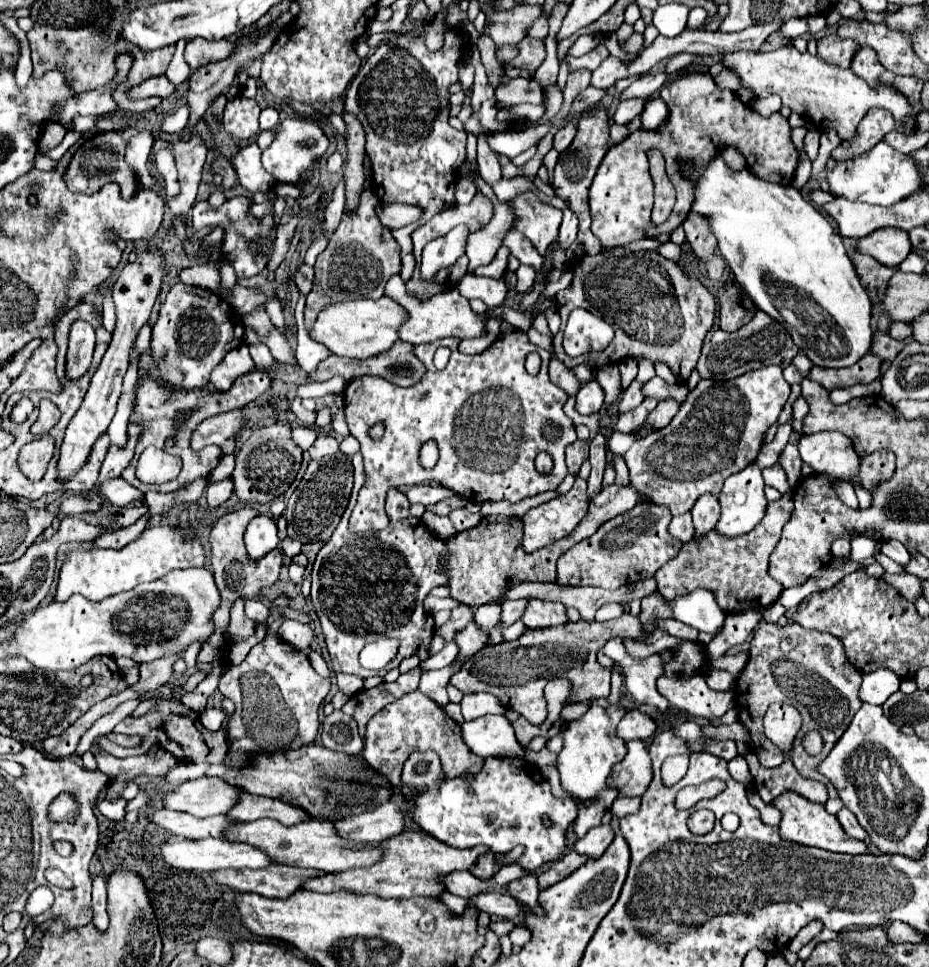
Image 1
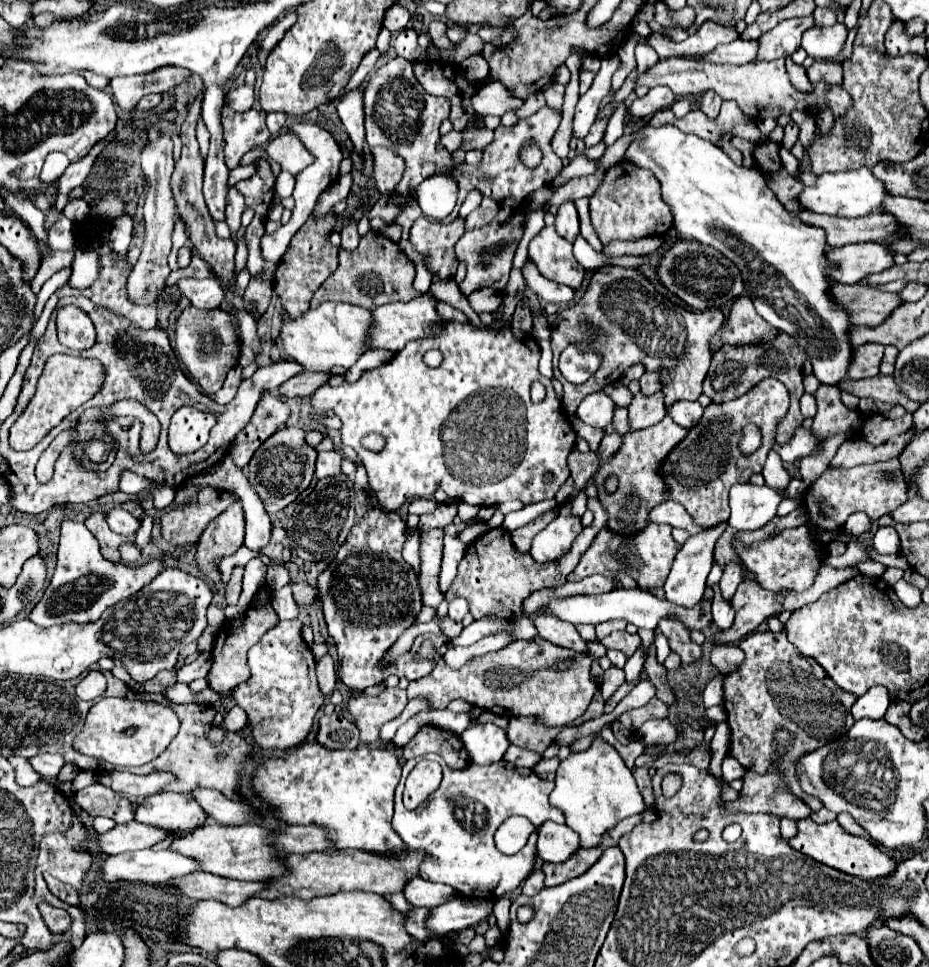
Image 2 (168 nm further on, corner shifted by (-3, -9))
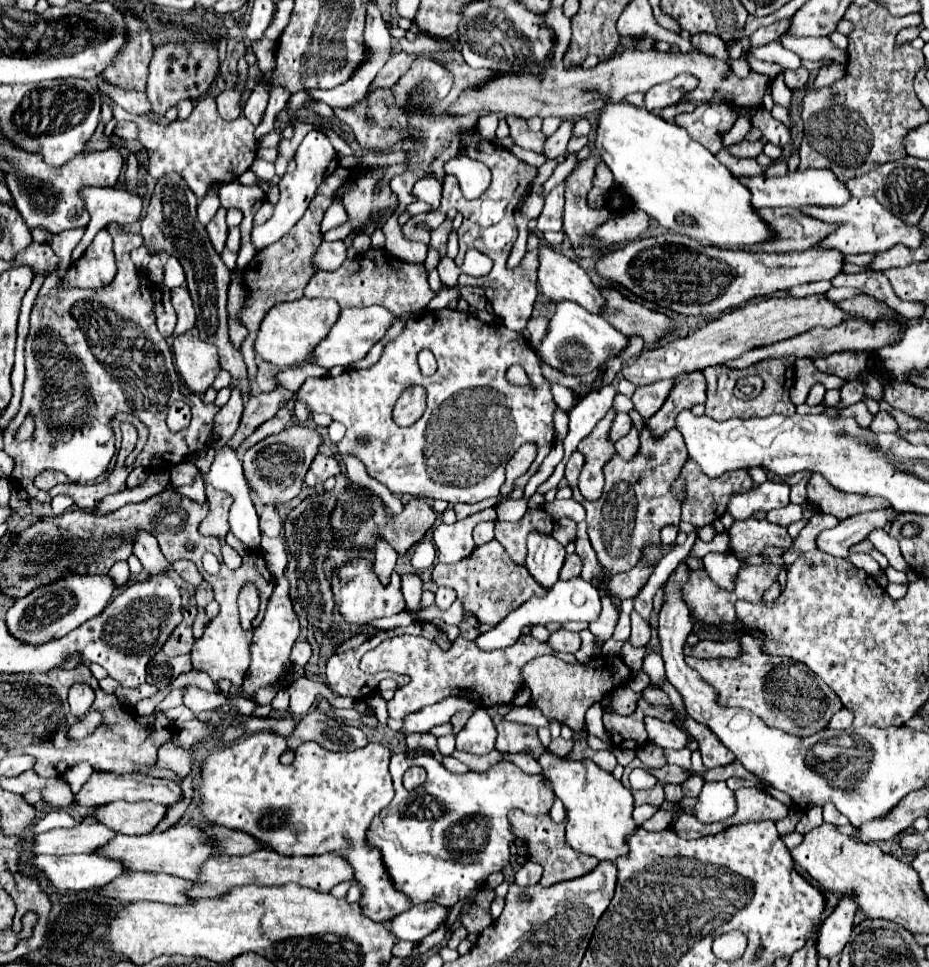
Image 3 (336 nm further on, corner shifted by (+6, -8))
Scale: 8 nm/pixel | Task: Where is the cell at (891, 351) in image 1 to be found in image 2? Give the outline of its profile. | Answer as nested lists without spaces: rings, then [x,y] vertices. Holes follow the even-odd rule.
[[[862,344],[852,350],[848,378],[850,380],[872,378],[878,374],[880,362],[882,362],[882,346],[880,344]]]

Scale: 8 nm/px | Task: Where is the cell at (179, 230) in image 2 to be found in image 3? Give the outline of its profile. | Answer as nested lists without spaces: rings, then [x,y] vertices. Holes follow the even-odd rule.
[[[173,287],[171,289],[171,299],[173,299],[173,307],[177,311],[177,327],[173,331],[173,335],[181,335],[187,329],[193,327],[195,323],[195,311],[193,311],[193,301],[191,295],[187,291],[187,287]]]

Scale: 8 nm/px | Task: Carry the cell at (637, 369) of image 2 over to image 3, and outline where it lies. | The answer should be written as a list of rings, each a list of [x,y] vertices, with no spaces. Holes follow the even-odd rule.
[[[632,337],[629,342],[628,347],[619,356],[623,363],[628,363],[631,359],[638,357],[643,350],[644,341],[641,337]]]

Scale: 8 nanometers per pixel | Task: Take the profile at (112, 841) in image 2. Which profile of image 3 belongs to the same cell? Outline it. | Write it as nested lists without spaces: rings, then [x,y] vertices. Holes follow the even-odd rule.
[[[79,823],[73,829],[53,829],[49,833],[37,835],[35,839],[35,853],[51,853],[51,855],[71,855],[71,853],[95,853],[101,849],[101,845],[109,843],[117,835],[115,831],[109,831],[109,827],[87,825]]]

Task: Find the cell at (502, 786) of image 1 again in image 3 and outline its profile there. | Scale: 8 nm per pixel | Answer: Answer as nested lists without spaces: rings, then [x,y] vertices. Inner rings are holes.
[[[393,755],[391,765],[421,765],[427,769],[427,781],[413,791],[405,791],[401,785],[401,773],[391,773],[395,783],[395,797],[391,805],[373,819],[371,827],[367,829],[367,841],[381,849],[383,863],[393,877],[395,887],[411,897],[415,905],[435,901],[439,905],[453,907],[457,901],[463,901],[465,897],[475,893],[477,883],[485,883],[491,873],[501,873],[511,861],[511,845],[517,837],[513,835],[513,831],[509,831],[509,811],[519,809],[527,815],[549,815],[555,801],[555,795],[547,787],[543,775],[527,775],[509,761],[501,761],[485,773],[465,775],[449,773],[441,761],[427,755]]]

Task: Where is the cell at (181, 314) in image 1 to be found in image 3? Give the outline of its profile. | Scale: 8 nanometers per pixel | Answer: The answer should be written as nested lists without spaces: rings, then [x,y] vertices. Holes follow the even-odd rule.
[[[195,327],[175,337],[173,359],[175,359],[175,369],[181,375],[183,383],[193,393],[199,395],[213,385],[217,373],[221,371],[217,347],[205,343],[197,335]]]

